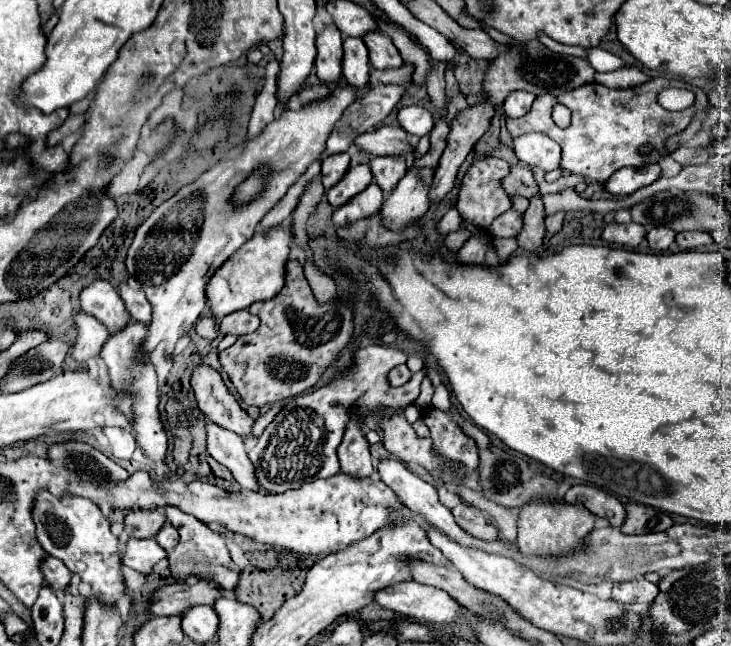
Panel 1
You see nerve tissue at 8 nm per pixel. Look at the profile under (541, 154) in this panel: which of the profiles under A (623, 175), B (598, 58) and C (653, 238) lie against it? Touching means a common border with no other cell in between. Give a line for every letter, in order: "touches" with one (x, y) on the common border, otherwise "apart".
A: apart
B: apart
C: apart

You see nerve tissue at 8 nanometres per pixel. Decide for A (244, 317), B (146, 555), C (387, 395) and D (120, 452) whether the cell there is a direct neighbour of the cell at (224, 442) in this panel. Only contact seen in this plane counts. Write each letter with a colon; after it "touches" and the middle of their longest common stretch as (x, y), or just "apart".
A: apart
B: apart
C: touches (255, 471)
D: apart

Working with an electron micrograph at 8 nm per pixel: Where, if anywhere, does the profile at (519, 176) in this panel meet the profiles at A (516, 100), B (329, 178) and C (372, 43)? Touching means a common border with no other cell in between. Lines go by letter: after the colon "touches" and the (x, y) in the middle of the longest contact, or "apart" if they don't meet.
A: apart
B: apart
C: apart

